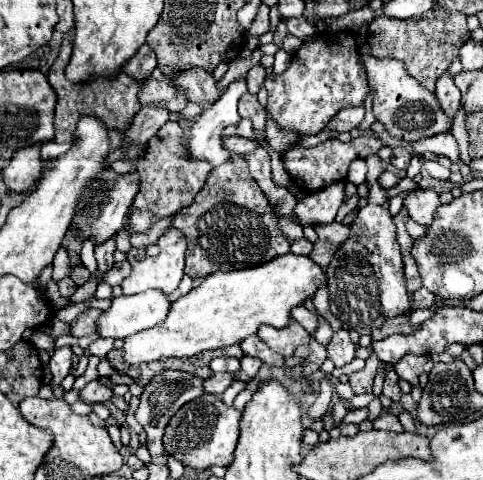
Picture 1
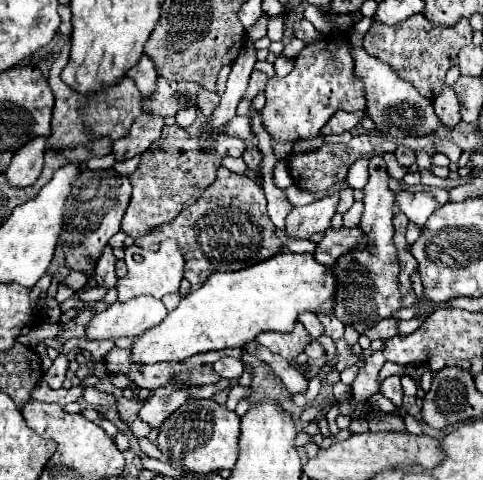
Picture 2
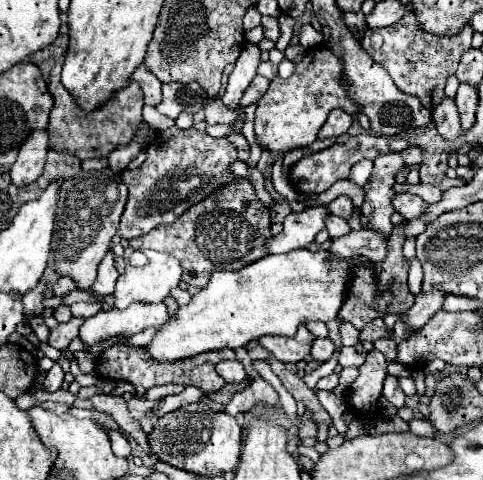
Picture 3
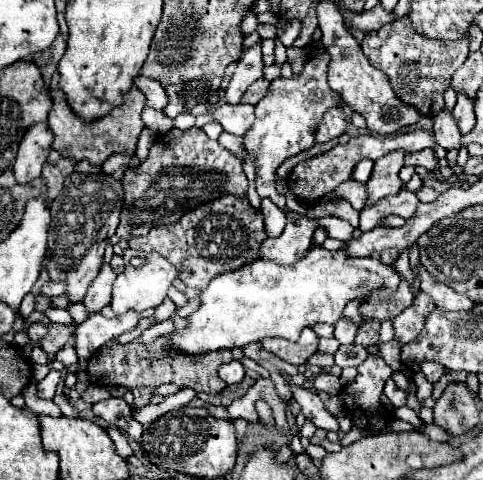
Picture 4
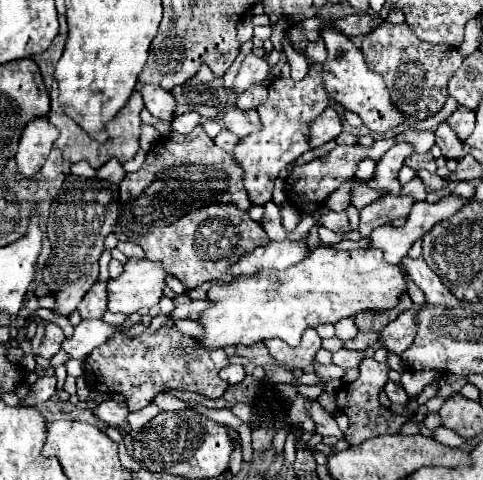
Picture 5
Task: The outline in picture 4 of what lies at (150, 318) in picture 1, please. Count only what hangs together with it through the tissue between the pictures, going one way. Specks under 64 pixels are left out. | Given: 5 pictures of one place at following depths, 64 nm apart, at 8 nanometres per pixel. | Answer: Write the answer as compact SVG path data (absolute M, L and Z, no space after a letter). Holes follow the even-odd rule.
M164 298L164 302L162 302L162 304L156 308L156 314L154 314L154 318L156 318L158 322L162 322L162 320L170 318L170 316L174 314L174 310L176 310L174 302L172 302L170 298ZM126 312L112 320L102 314L88 316L74 332L74 350L78 358L90 358L100 346L112 342L126 330L134 330L140 316L138 312Z

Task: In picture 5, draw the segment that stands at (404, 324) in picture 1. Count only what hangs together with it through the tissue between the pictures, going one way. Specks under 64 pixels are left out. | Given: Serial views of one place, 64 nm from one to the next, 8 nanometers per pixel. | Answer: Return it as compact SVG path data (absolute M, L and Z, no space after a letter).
M358 334L356 338L348 340L344 344L344 348L348 348L348 350L366 350L368 346L376 344L376 340L378 340L378 334Z

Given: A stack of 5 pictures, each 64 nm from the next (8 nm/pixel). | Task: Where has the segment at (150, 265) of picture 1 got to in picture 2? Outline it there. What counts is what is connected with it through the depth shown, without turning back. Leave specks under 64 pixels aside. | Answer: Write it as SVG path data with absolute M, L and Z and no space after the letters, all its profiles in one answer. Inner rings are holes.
M166 240L162 242L160 250L150 252L150 250L142 250L136 246L126 248L126 258L124 258L126 266L128 266L128 274L124 278L118 278L116 290L118 290L118 302L128 302L130 298L136 296L154 296L154 298L162 298L170 292L178 292L180 282L182 282L182 274L184 274L184 258L178 252L176 240ZM140 254L142 262L136 262L132 256Z

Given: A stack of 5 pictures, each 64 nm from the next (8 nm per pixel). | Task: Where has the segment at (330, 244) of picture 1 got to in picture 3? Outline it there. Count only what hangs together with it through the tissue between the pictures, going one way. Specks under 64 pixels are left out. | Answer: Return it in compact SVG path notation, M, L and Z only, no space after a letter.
M370 228L352 230L348 236L334 238L330 254L332 258L352 258L352 256L366 256L372 262L382 262L388 254L386 250L386 236L380 236L380 232L372 232Z

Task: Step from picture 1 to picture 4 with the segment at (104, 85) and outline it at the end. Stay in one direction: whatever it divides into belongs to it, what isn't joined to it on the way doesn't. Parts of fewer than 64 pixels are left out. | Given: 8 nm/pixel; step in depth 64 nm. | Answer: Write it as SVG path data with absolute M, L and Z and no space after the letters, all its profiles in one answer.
M58 72L52 76L52 84L50 84L50 96L52 96L52 110L48 116L48 126L54 132L54 142L52 142L52 150L60 152L64 158L72 158L76 162L80 160L88 160L90 164L102 166L106 162L108 156L112 154L134 154L136 152L136 142L138 136L144 128L140 112L144 108L144 94L134 86L126 96L124 96L124 104L120 108L114 108L108 116L96 120L96 124L86 124L84 120L80 120L70 108L68 104L64 104L64 92L58 88Z

